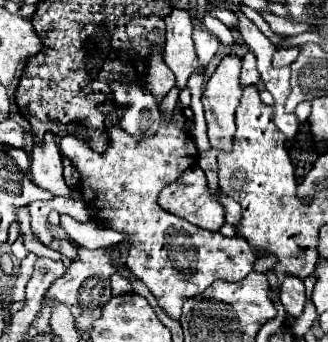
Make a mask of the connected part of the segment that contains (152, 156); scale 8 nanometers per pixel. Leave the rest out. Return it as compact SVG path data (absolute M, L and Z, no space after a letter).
M112 99L100 103L98 111L106 115L104 133L108 135L108 145L104 153L96 153L80 135L84 129L80 123L70 125L72 133L62 137L60 153L68 157L80 173L78 191L92 221L126 235L118 247L128 251L128 269L152 291L158 305L172 319L178 319L184 299L200 295L216 279L244 279L244 275L254 269L256 255L246 239L224 237L218 231L212 233L200 229L158 205L160 191L176 181L198 159L198 147L176 113L170 117L162 113L158 131L150 137L140 135L140 139L136 139L136 135L130 135L120 127L116 103Z

